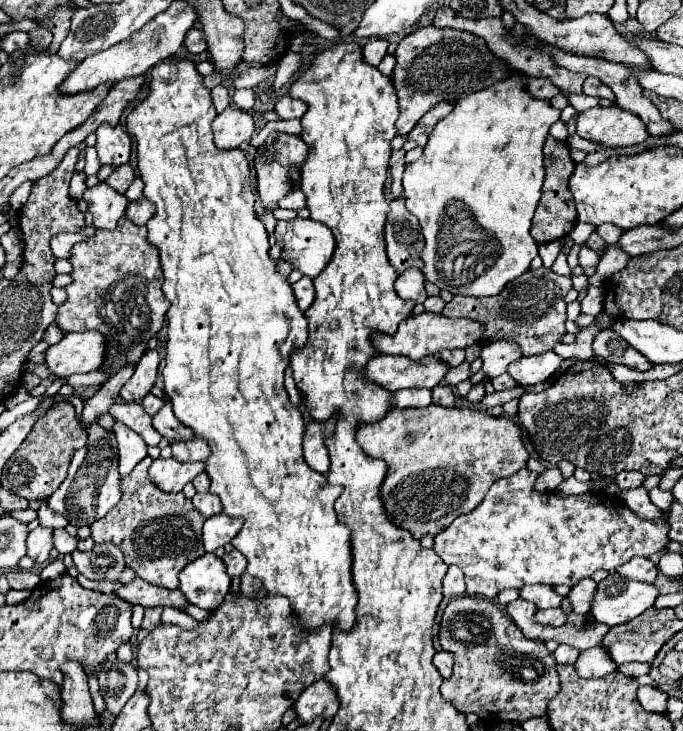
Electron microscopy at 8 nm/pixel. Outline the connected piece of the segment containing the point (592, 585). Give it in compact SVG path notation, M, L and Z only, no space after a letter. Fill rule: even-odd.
M592 578L582 580L580 584L576 584L572 588L572 592L568 594L568 600L572 602L572 608L576 614L588 614L592 608L592 600L596 594L596 582Z

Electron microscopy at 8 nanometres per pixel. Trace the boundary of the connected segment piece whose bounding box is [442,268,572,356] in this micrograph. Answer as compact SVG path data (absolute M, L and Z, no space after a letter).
M548 268L528 270L512 284L508 284L498 296L490 298L472 298L472 296L454 296L442 310L448 318L472 318L484 322L484 338L480 344L512 340L522 348L524 356L534 356L546 350L552 350L560 336L566 334L566 302L564 296L572 290L572 280L568 276L558 276Z

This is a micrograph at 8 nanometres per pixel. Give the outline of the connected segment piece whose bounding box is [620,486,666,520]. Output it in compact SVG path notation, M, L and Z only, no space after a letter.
M638 486L634 490L624 490L620 492L620 500L640 518L646 518L646 520L660 520L660 518L666 518L666 512L658 510L650 498L648 498L648 490Z

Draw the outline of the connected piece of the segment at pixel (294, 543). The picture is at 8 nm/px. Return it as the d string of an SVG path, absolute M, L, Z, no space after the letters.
M170 58L164 62L158 62L152 68L152 80L148 86L148 96L146 100L142 100L128 116L126 122L126 130L130 136L136 138L136 148L138 148L138 168L140 168L140 178L144 182L144 196L154 202L156 206L156 214L148 220L146 228L148 228L148 242L154 244L160 250L160 262L162 262L162 272L164 272L164 294L170 300L170 310L166 314L168 318L168 344L166 344L166 366L164 366L164 392L168 396L168 400L174 406L174 414L176 418L188 426L194 428L194 432L198 436L202 436L208 446L210 446L210 456L206 460L206 472L210 476L210 492L220 496L222 504L224 504L224 514L228 516L242 516L244 518L244 526L240 528L240 532L236 534L236 538L232 540L232 546L242 552L248 560L248 568L246 572L252 576L258 576L266 588L266 592L270 594L278 594L278 596L286 596L290 600L292 610L296 612L296 616L300 618L300 622L306 626L306 630L316 630L320 624L324 622L340 622L340 628L350 630L354 626L354 618L356 618L356 604L358 604L358 594L352 582L352 532L346 524L338 522L338 516L334 512L334 502L338 500L342 488L340 486L330 486L324 474L318 474L316 470L312 470L304 456L302 456L302 438L304 438L304 416L300 412L298 406L294 406L288 398L288 392L284 388L284 370L288 368L290 356L306 346L308 340L308 320L306 316L300 312L300 308L296 306L296 298L292 294L288 276L280 274L276 270L276 260L272 260L268 256L268 234L264 224L258 220L256 212L254 212L254 186L250 182L250 166L248 160L244 156L244 152L232 150L232 152L220 152L212 140L212 120L216 118L216 110L210 98L210 90L204 88L202 84L202 76L196 72L196 66L188 60L180 60L180 58Z

